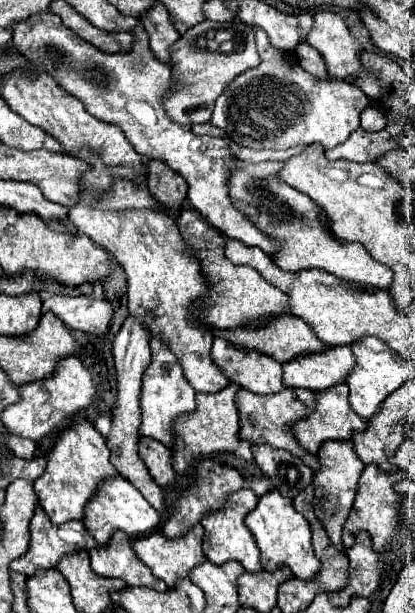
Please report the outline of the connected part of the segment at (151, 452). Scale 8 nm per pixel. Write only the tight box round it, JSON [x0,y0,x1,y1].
[140,438,176,488]

